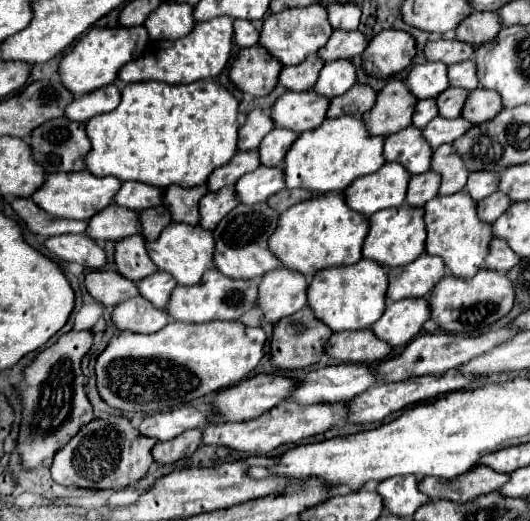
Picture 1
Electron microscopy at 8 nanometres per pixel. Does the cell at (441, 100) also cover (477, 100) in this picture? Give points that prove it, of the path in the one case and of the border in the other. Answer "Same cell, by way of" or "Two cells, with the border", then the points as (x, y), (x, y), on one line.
Two cells, with the border (461, 116), (461, 112), (464, 103), (467, 101), (469, 92)

